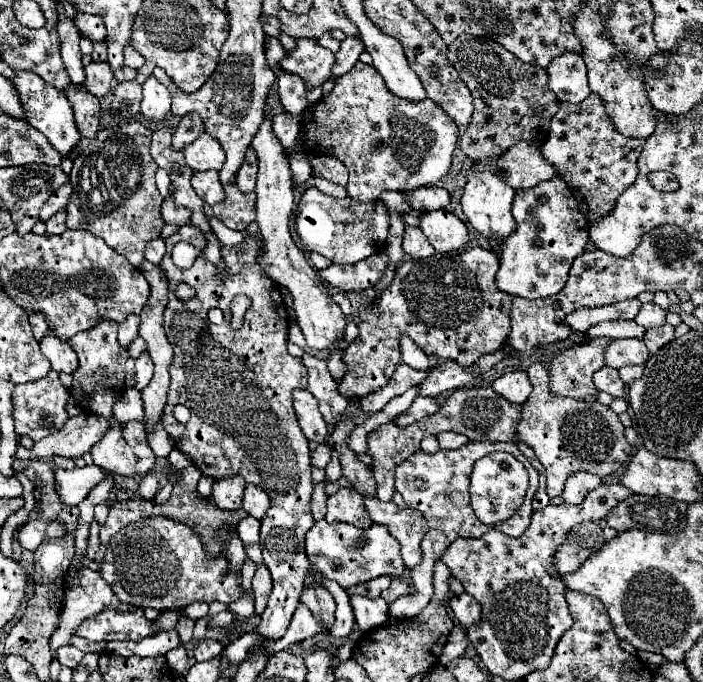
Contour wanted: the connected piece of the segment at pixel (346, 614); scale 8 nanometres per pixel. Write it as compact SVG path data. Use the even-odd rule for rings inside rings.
M309 571L305 577L304 589L307 589L311 584L317 583L322 583L336 601L336 623L334 623L334 629L330 629L330 633L334 637L348 637L352 633L354 625L356 625L348 593L338 583L334 583L334 581L325 577L318 577L314 571Z

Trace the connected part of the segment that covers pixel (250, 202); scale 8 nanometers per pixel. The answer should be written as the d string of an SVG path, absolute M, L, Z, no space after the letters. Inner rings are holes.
M236 183L224 185L226 199L224 203L214 205L214 217L218 217L226 227L234 231L246 231L246 227L256 221L254 217L254 205L256 205L256 193L242 193Z

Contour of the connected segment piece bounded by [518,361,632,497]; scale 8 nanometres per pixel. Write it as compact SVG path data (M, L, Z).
M536 361L528 367L528 377L534 385L528 401L522 405L522 421L518 423L518 441L524 441L534 449L538 461L548 475L548 497L558 497L564 491L564 483L572 473L590 471L598 477L616 473L632 455L632 445L624 437L624 425L620 417L606 405L596 401L580 401L570 397L558 397L550 391L550 365Z

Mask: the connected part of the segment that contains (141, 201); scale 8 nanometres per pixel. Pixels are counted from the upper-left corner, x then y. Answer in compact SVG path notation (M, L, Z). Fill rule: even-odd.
M140 121L102 129L76 155L70 173L74 193L66 207L68 229L86 229L96 237L102 237L134 267L142 265L146 243L158 239L164 227L160 213L162 197L154 181L158 165L150 155L150 137L152 129Z

